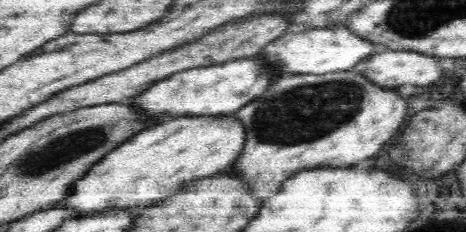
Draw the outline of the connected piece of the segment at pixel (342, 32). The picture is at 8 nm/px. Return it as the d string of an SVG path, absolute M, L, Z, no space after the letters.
M347 26L325 27L308 29L298 33L285 33L281 38L269 42L269 44L261 50L261 53L259 53L259 58L263 59L263 66L267 67L267 73L271 75L271 80L275 80L275 78L283 75L320 75L339 71L351 71L359 62L363 62L366 58L384 49L383 46L377 43L371 43L357 35L357 33L353 33Z

